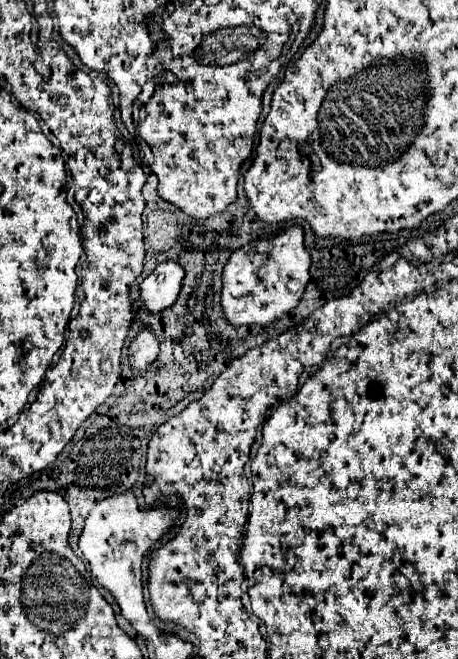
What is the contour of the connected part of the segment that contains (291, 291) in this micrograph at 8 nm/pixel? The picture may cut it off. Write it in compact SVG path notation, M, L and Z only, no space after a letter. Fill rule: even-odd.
M291 225L271 239L277 241L271 241L271 245L265 249L259 249L253 243L237 249L225 267L221 305L229 323L235 327L273 323L299 303L305 285L311 279L311 255L305 247L303 227ZM249 251L253 251L253 257L249 257Z

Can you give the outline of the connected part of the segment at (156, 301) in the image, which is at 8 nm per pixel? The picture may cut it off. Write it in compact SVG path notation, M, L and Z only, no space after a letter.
M163 261L141 283L141 299L151 313L163 311L177 301L185 271L177 261Z

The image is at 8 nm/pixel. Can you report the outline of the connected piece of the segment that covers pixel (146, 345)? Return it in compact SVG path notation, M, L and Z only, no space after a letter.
M143 327L129 345L129 363L133 369L149 367L159 355L159 339L147 327Z

